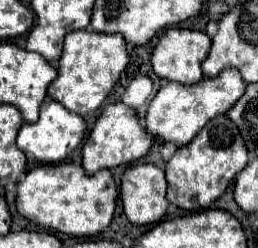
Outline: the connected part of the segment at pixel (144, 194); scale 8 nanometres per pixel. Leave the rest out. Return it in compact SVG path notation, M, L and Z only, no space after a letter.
M137 163L121 177L121 203L133 225L151 225L161 221L169 205L165 193L165 173L157 165Z

